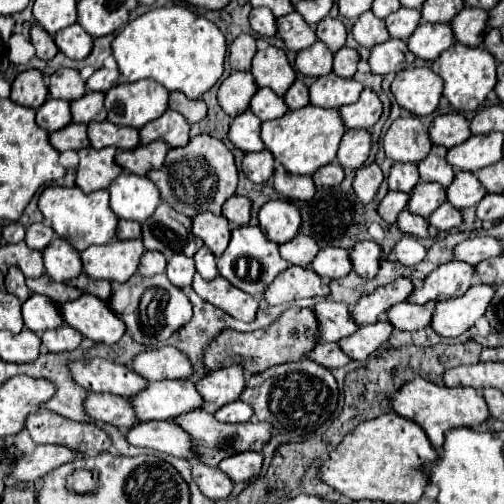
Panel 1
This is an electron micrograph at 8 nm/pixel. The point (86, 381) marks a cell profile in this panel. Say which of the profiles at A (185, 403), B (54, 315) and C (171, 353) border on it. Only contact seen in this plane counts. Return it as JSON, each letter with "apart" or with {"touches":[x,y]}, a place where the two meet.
{"A":{"touches":[139,391]},"B":"apart","C":{"touches":[139,374]}}

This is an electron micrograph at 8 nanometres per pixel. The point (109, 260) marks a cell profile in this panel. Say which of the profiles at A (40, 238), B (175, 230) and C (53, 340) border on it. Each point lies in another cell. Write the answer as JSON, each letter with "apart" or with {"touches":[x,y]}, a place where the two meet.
{"A":"apart","B":{"touches":[143,244]},"C":"apart"}

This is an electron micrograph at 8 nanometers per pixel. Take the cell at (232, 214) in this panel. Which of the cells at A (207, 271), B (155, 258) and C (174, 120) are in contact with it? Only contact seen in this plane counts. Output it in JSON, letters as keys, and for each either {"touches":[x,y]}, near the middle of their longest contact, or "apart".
{"A":"apart","B":"apart","C":"apart"}

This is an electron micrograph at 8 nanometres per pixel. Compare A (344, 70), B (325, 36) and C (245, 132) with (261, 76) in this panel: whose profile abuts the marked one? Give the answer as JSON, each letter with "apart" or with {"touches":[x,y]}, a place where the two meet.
{"A":"apart","B":"apart","C":"apart"}

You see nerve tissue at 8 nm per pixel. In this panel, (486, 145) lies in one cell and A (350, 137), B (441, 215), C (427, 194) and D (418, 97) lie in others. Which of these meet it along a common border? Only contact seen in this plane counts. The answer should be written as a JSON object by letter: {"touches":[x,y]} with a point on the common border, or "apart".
{"A":"apart","B":"apart","C":"apart","D":"apart"}

